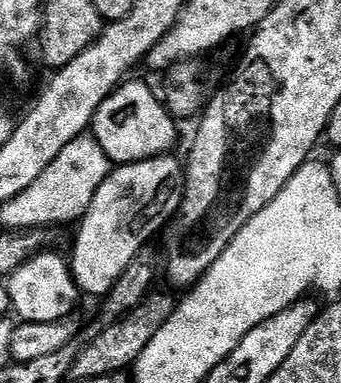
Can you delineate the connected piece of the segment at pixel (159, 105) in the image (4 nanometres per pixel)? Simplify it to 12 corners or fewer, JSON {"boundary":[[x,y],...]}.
{"boundary":[[140,81],[98,107],[91,134],[117,166],[163,157],[177,118]]}

